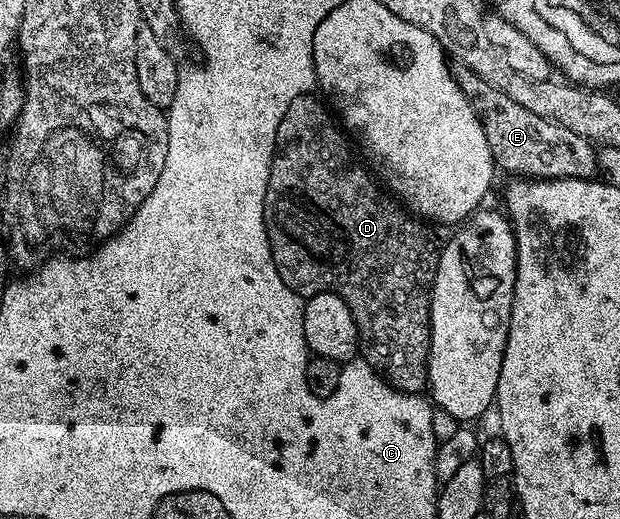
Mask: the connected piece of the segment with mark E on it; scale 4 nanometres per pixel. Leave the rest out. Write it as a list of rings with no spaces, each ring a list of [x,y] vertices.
[[[461,68],[456,78],[482,120],[488,149],[492,149],[494,162],[501,170],[503,167],[511,171],[511,176],[528,179],[593,179],[599,174],[598,151],[589,139],[572,133],[572,129],[564,129],[556,121],[536,117],[536,113],[516,105],[500,89],[492,89],[492,85],[480,81],[472,69]]]

